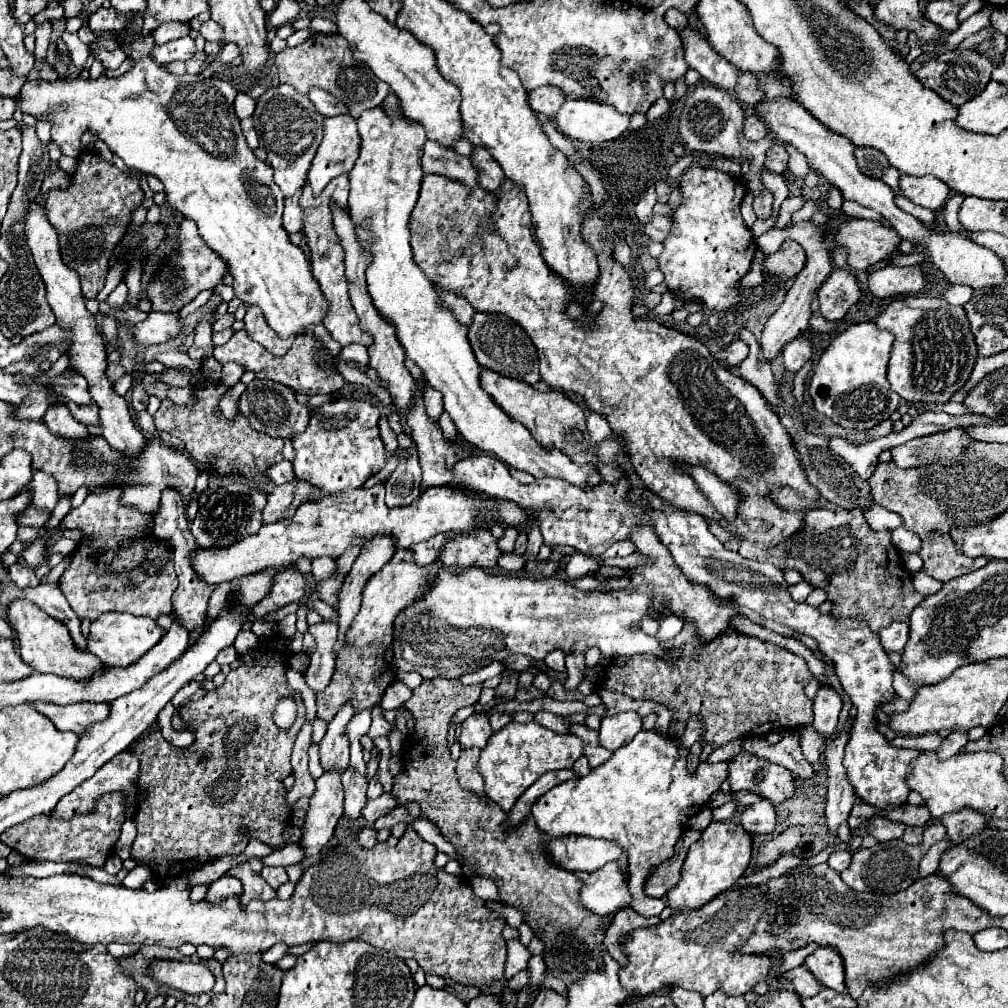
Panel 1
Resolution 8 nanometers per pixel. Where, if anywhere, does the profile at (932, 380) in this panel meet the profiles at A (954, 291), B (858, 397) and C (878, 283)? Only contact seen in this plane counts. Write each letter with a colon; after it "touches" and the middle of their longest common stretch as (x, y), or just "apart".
A: touches (949, 302)
B: touches (889, 357)
C: touches (903, 295)

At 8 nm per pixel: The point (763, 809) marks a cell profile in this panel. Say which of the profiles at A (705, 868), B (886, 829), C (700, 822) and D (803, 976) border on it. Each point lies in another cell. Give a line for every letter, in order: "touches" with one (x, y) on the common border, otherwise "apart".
A: touches (744, 828)
B: apart
C: apart
D: apart

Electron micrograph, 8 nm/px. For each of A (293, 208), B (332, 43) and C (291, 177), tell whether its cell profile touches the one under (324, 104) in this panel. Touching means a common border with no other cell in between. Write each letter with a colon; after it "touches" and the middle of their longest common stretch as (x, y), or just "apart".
A: apart
B: touches (331, 94)
C: touches (315, 107)

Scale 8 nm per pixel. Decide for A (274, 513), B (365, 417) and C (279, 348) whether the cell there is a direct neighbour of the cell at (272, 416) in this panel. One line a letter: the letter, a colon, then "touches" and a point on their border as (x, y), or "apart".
A: apart
B: touches (305, 427)
C: apart

